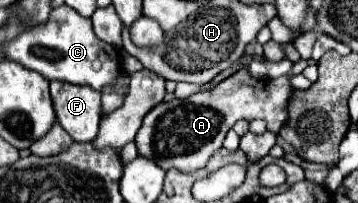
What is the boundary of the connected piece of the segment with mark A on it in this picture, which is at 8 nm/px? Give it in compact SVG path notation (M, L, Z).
M298 60L294 62L292 70L280 78L256 78L248 68L242 68L212 92L192 94L184 100L184 104L182 100L158 104L146 114L144 124L136 134L138 154L152 158L164 170L176 168L182 172L196 172L206 166L208 158L216 150L220 150L228 130L238 120L252 122L260 118L266 122L268 132L278 134L280 128L284 128L288 122L288 100L294 92L290 78L300 74L306 66L308 60Z

